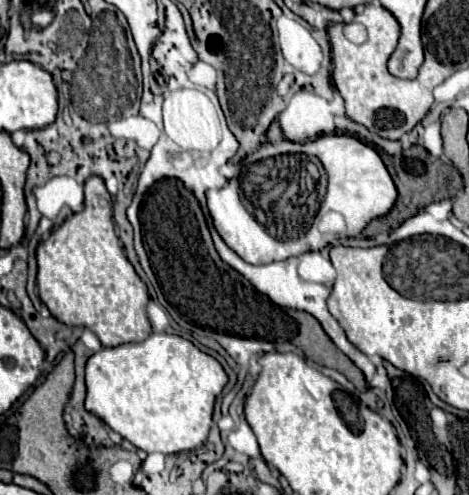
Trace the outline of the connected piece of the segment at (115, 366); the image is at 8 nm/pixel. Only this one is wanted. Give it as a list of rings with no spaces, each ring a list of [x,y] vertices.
[[[151,334],[137,344],[95,352],[85,366],[85,410],[145,452],[175,454],[201,446],[211,428],[213,404],[227,374],[221,364],[173,334]]]

